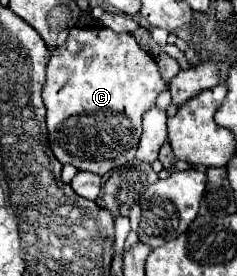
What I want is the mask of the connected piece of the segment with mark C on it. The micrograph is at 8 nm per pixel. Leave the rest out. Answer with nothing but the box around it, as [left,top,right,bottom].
[43,28,165,174]

